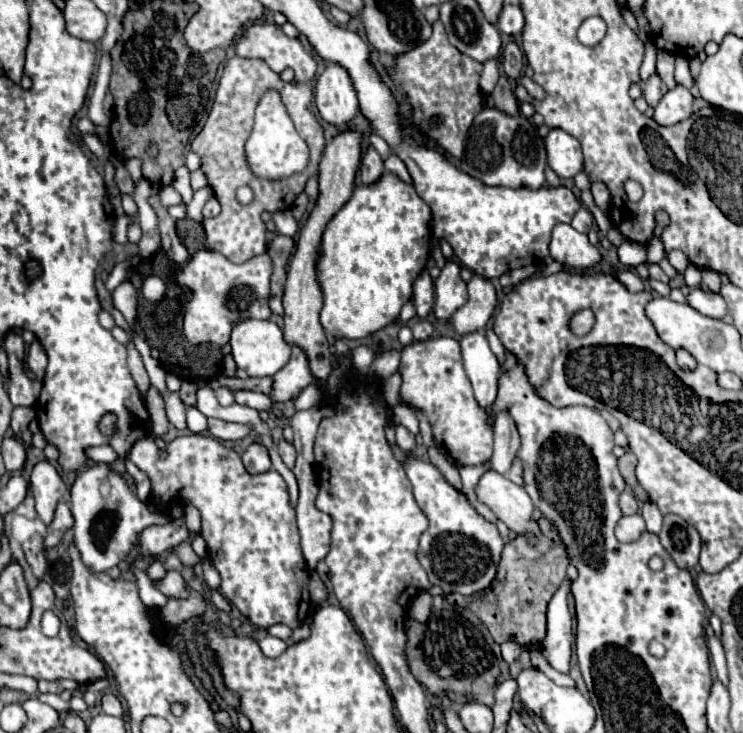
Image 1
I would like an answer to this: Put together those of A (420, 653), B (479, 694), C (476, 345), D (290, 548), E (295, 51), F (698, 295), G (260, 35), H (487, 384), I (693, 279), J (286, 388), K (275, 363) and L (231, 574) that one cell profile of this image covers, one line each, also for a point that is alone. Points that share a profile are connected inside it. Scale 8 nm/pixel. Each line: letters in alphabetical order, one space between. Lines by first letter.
A B
C H
D L
E G
F
I
J
K

